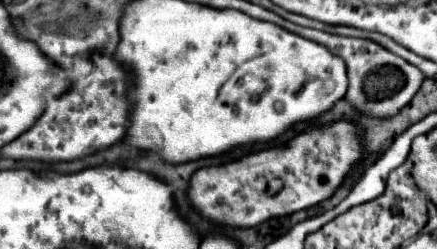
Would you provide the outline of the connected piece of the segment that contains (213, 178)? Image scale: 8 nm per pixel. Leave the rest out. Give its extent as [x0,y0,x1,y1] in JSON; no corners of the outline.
[188,119,366,227]

